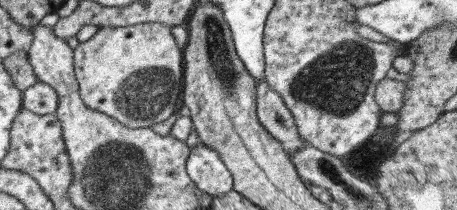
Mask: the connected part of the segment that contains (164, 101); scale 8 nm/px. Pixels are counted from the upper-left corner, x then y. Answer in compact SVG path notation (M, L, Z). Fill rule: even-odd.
M142 23L122 27L102 27L86 42L73 49L73 69L82 102L93 111L111 116L132 128L148 128L172 116L178 94L183 89L183 52L178 49L170 27L160 23Z

